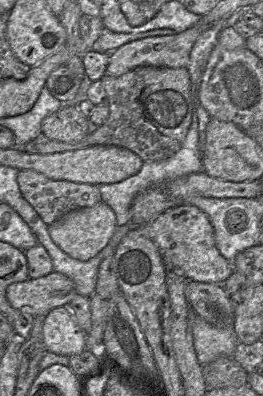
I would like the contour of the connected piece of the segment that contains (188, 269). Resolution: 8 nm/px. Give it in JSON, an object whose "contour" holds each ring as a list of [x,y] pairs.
{"contour":[[[184,203],[170,208],[141,228],[158,247],[167,270],[187,280],[223,284],[234,271],[232,262],[224,258],[216,247],[214,229],[208,216],[194,205]]]}

